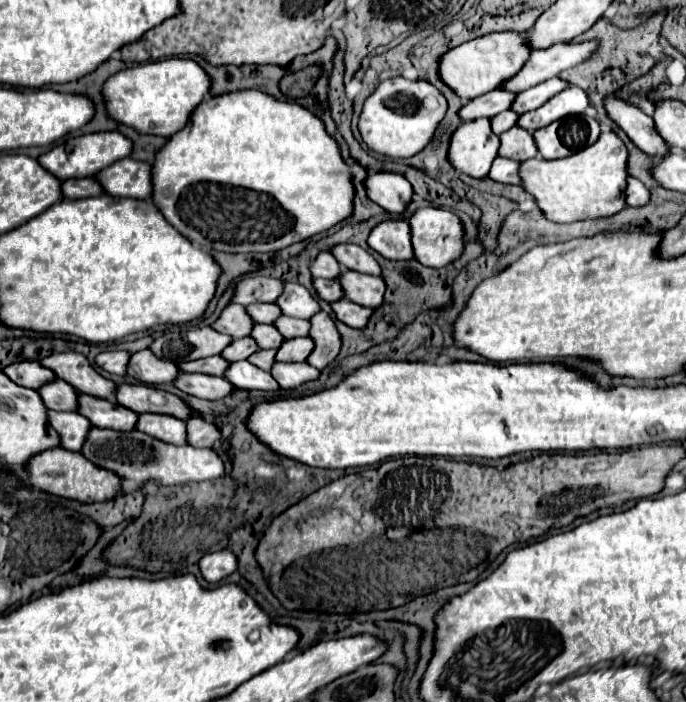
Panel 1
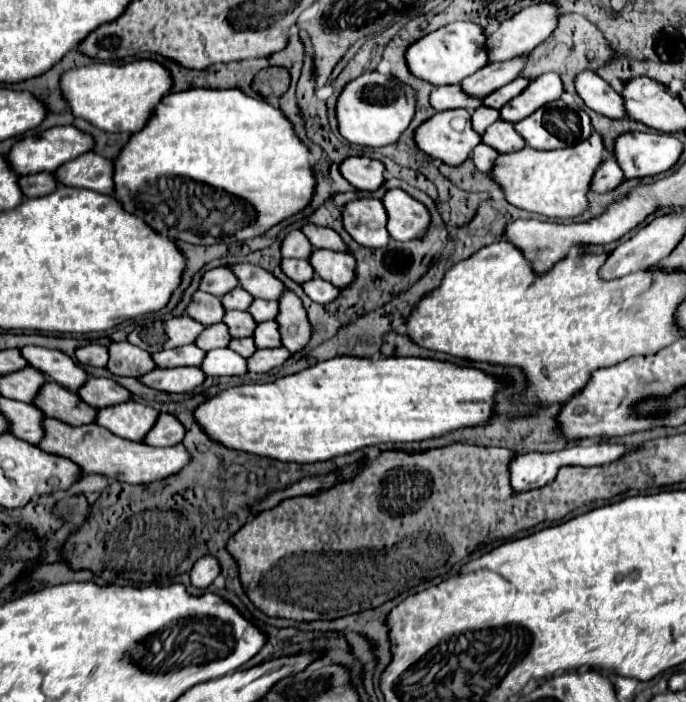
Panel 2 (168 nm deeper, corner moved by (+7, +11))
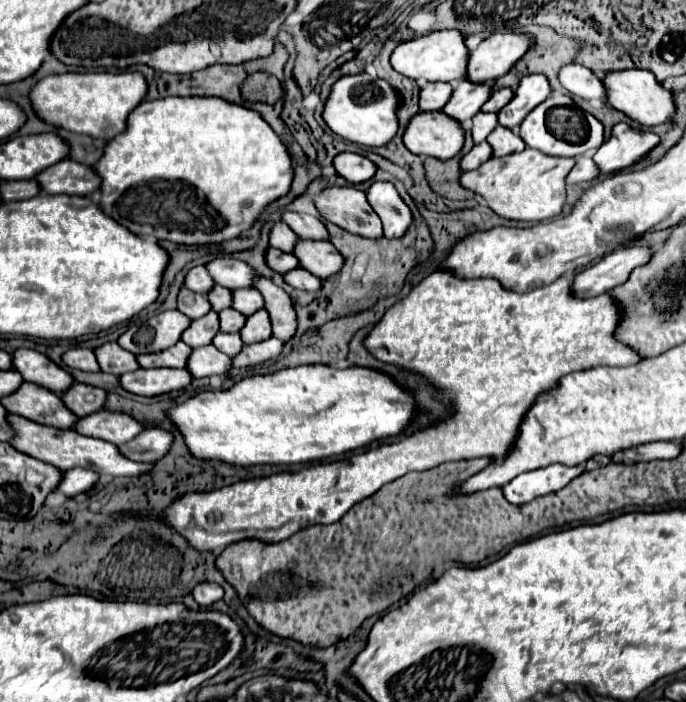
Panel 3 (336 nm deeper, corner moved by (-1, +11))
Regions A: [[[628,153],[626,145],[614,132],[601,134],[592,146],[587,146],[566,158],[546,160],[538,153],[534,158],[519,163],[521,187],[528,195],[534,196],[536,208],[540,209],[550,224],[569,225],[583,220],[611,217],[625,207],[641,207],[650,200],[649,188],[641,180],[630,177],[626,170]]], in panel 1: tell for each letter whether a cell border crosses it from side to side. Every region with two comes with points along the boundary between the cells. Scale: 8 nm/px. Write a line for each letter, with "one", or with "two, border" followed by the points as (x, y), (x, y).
A: two, border (629, 176), (624, 183), (624, 203), (627, 206)

